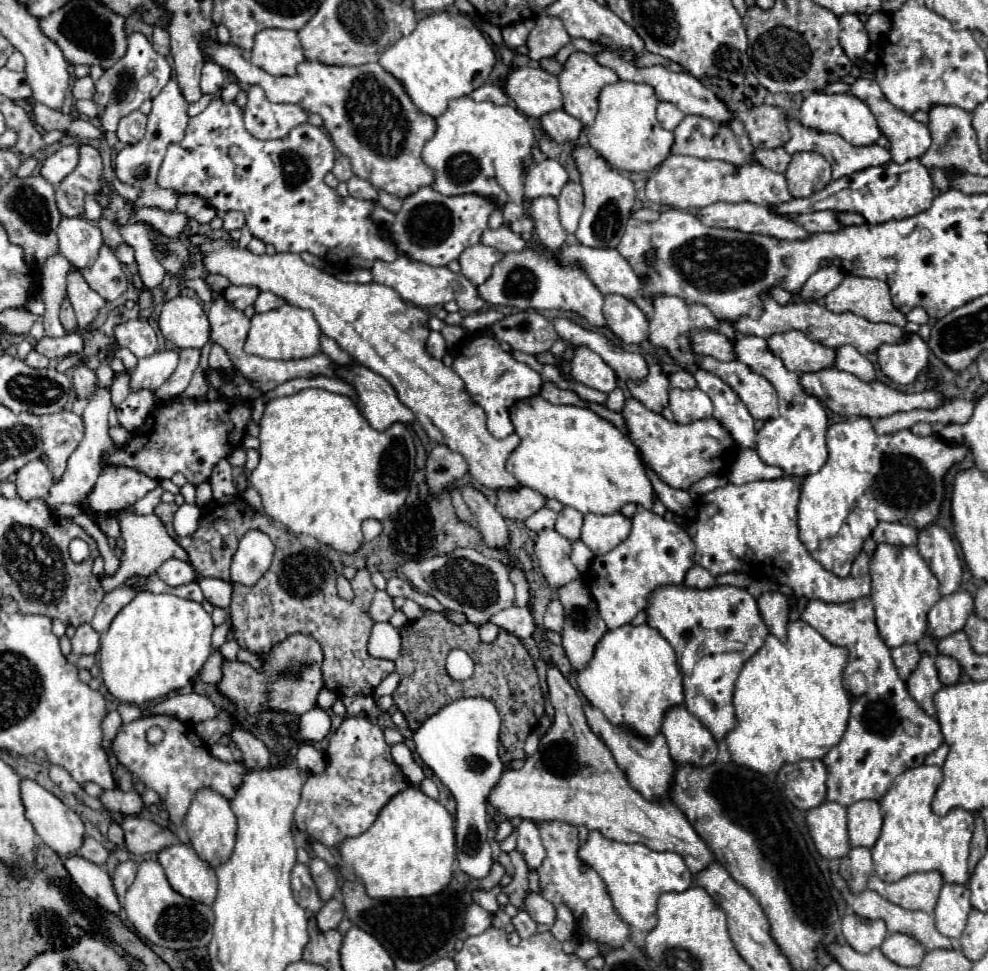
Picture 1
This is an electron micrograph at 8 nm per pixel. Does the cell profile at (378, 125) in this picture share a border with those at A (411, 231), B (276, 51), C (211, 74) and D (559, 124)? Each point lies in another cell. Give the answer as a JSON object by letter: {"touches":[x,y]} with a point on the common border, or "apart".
{"A":{"touches":[415,190]},"B":{"touches":[270,73]},"C":{"touches":[218,64]},"D":"apart"}

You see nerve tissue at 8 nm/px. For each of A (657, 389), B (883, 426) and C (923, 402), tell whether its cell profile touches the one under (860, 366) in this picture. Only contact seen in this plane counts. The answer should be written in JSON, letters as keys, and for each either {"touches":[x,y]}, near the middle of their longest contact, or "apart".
{"A":"apart","B":"apart","C":{"touches":[854,375]}}

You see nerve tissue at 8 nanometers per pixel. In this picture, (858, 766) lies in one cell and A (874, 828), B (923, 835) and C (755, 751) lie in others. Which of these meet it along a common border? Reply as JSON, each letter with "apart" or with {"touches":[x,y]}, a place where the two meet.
{"A":{"touches":[860,800]},"B":{"touches":[896,776]},"C":{"touches":[830,642]}}

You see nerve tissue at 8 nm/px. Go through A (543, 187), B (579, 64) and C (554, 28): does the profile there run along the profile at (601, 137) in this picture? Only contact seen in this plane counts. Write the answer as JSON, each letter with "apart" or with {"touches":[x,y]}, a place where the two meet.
{"A":"apart","B":{"touches":[597,103]},"C":"apart"}

